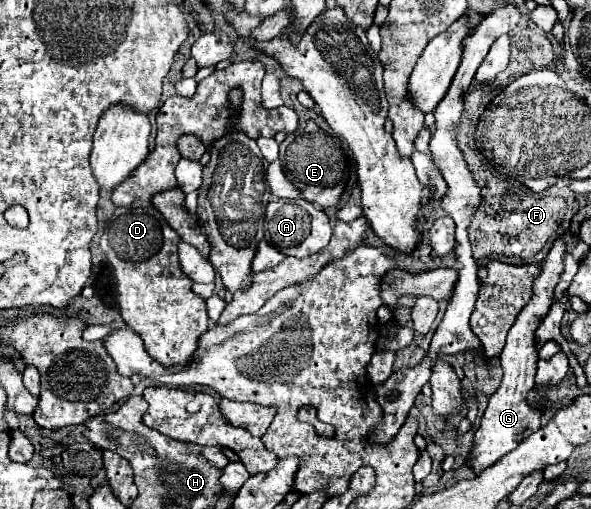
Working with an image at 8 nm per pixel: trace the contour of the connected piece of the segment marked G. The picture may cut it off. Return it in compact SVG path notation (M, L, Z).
M563 235L555 239L551 251L547 253L541 273L535 279L533 297L531 301L521 309L519 317L515 319L515 325L507 333L507 343L503 347L501 365L503 365L503 381L501 387L491 395L489 405L481 417L481 425L475 431L475 447L471 451L471 467L475 473L481 473L489 467L489 461L499 461L503 455L513 451L525 437L535 433L541 423L541 411L531 409L527 403L527 393L535 387L535 373L537 373L537 347L535 347L535 331L541 325L543 317L549 313L549 307L553 303L553 289L559 281L559 275L563 273L563 261L565 261L565 241Z

